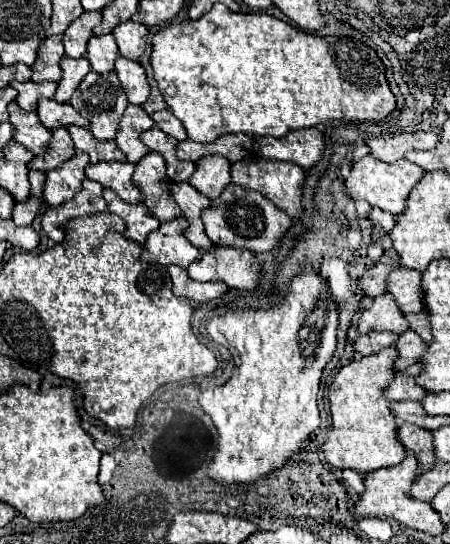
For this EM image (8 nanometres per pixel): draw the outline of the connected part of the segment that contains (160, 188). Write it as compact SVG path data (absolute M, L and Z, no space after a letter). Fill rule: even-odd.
M149 152L145 158L141 158L133 172L133 184L139 188L145 196L141 204L161 222L173 220L181 216L181 210L175 206L173 198L167 190L167 174L165 174L165 160L159 156L159 152ZM159 200L163 200L167 206L159 206Z

